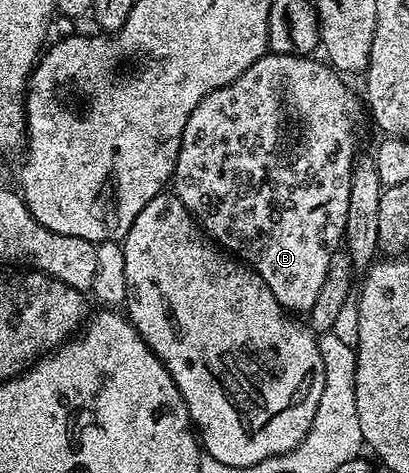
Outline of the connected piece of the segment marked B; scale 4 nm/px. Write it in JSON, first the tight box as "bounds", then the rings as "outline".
{"bounds":[172,53,364,313],"outline":[[[267,53],[244,69],[236,81],[208,93],[196,109],[188,117],[188,125],[184,125],[184,133],[180,141],[180,149],[176,157],[172,176],[172,191],[177,195],[190,214],[198,220],[203,231],[215,240],[219,247],[237,257],[272,289],[272,297],[278,304],[291,313],[309,313],[312,305],[316,305],[316,297],[324,286],[324,277],[328,274],[328,265],[335,251],[339,250],[346,233],[348,217],[348,197],[352,189],[352,177],[356,166],[354,150],[358,147],[358,122],[364,119],[364,103],[361,98],[350,95],[346,88],[347,80],[339,72],[325,62],[317,63],[314,57],[304,55],[275,55]]]}

